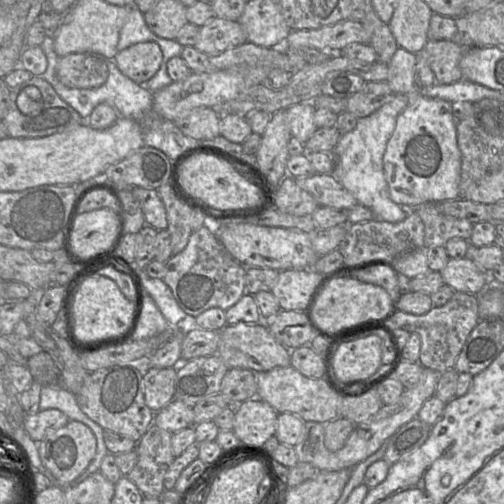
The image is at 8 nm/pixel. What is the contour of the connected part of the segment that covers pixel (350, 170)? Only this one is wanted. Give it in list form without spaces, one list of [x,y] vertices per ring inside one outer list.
[[[395,94],[379,109],[369,116],[358,119],[355,128],[342,134],[334,151],[334,169],[332,175],[346,188],[357,202],[369,208],[375,219],[397,223],[403,221],[409,210],[395,203],[389,194],[388,183],[384,174],[383,155],[395,126],[398,115],[406,108],[406,95]]]

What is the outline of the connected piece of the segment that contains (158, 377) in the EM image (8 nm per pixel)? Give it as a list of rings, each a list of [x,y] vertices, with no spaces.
[[[145,367],[143,392],[146,405],[159,412],[174,399],[177,368]]]

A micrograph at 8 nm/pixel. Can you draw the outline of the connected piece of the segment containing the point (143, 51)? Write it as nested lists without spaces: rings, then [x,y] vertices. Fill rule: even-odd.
[[[156,42],[133,44],[118,51],[114,61],[119,70],[140,85],[145,85],[159,70],[163,54]]]

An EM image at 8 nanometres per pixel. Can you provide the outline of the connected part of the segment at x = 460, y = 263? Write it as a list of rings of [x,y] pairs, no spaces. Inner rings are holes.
[[[465,257],[452,259],[440,271],[445,284],[456,292],[476,295],[490,279],[490,272],[482,270],[473,260]]]

